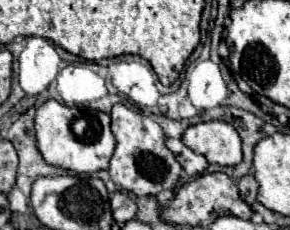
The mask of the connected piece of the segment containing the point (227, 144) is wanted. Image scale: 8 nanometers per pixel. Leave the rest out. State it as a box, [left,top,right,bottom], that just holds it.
[182,120,242,166]

